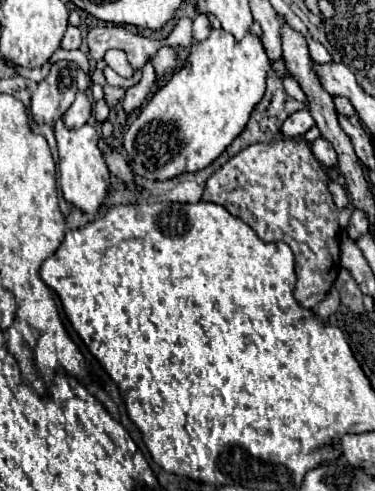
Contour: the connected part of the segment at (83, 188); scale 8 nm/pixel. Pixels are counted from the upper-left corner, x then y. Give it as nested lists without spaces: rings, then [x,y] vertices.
[[[60,118],[54,124],[54,134],[60,152],[58,166],[60,166],[60,186],[64,198],[86,214],[98,214],[98,208],[110,186],[110,174],[102,158],[102,152],[98,148],[98,132],[90,124],[82,126],[80,130],[70,130],[64,126],[64,120]]]

